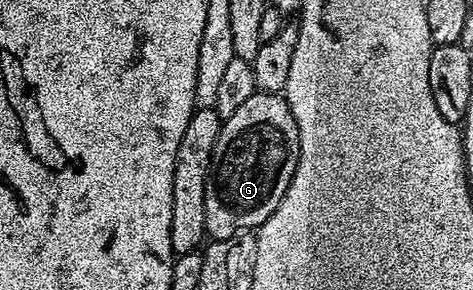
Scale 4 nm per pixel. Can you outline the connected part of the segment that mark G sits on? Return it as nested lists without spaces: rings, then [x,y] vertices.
[[[258,91],[221,124],[207,185],[207,229],[210,240],[256,229],[275,213],[299,161],[299,125],[280,94]]]

